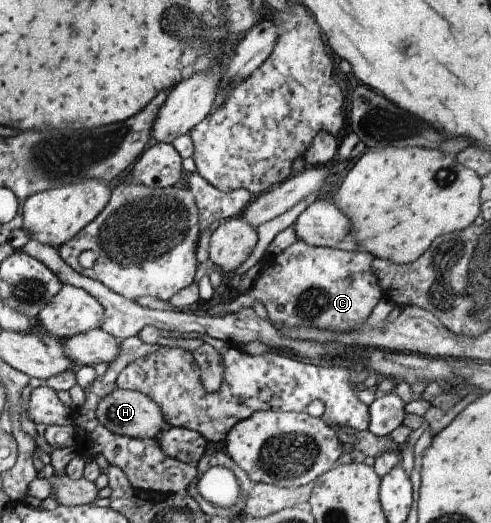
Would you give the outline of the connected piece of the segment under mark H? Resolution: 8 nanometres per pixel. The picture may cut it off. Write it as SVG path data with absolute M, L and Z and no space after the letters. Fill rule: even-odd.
M117 388L97 403L97 420L112 433L156 438L166 427L158 404L138 390Z

